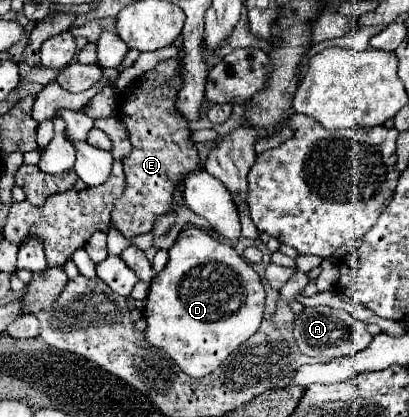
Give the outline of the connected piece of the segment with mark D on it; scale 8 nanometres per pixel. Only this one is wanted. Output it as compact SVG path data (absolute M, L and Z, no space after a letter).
M187 226L181 230L177 242L169 250L169 264L151 284L145 306L145 340L169 354L185 374L191 378L201 378L211 374L235 348L239 348L257 332L263 320L263 310L265 290L259 274L251 268L251 264L247 264L229 244L215 240L201 228Z

